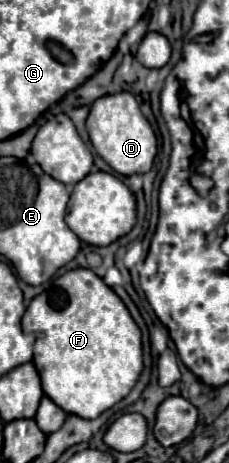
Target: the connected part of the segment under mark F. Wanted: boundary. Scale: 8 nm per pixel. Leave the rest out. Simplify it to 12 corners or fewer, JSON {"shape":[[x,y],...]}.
{"shape":[[90,268],[26,308],[44,394],[96,418],[142,372],[140,328]]}

